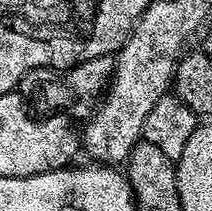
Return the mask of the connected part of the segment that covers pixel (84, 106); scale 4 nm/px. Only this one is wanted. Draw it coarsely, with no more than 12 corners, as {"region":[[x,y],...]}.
{"region":[[115,57],[37,68],[20,91],[39,113],[91,117]]}

